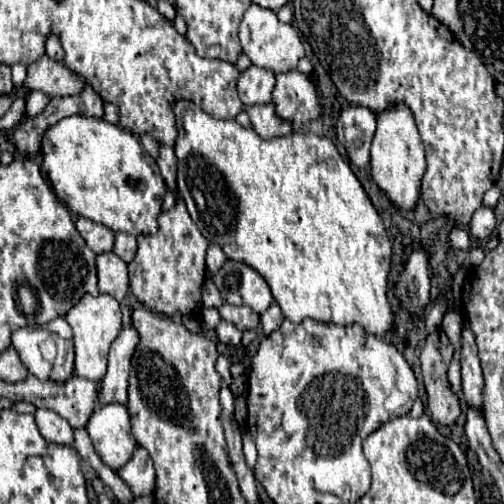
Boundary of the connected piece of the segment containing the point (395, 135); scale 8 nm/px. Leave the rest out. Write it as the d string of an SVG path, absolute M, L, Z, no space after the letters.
M396 102L390 108L376 114L376 134L372 140L372 160L370 174L380 190L398 206L412 208L420 196L420 178L426 168L424 144L420 140L416 120L412 110L404 102Z

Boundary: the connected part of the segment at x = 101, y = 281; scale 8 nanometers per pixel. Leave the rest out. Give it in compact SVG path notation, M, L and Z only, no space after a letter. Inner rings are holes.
M104 252L96 258L98 288L102 294L110 294L118 302L128 292L128 266L114 252Z

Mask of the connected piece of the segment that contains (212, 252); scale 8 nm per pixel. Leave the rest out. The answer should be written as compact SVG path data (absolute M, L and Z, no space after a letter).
M210 244L210 246L208 246L208 256L206 256L206 268L208 268L208 274L214 276L214 274L222 268L224 262L226 262L226 254L222 252L222 248L216 246L216 244Z

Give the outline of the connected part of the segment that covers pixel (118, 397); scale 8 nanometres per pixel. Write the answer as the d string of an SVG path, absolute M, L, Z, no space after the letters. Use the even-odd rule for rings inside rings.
M124 328L120 336L114 340L110 354L108 354L108 370L98 388L98 404L126 404L128 400L128 370L130 358L138 344L138 336L134 328Z

